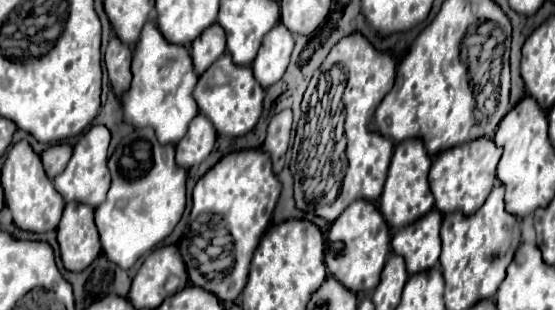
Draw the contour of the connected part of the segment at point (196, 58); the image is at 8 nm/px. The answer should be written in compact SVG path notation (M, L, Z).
M213 23L213 27L209 27L209 31L201 35L201 39L195 39L191 43L191 57L195 71L199 75L223 53L225 53L225 31L217 23Z

